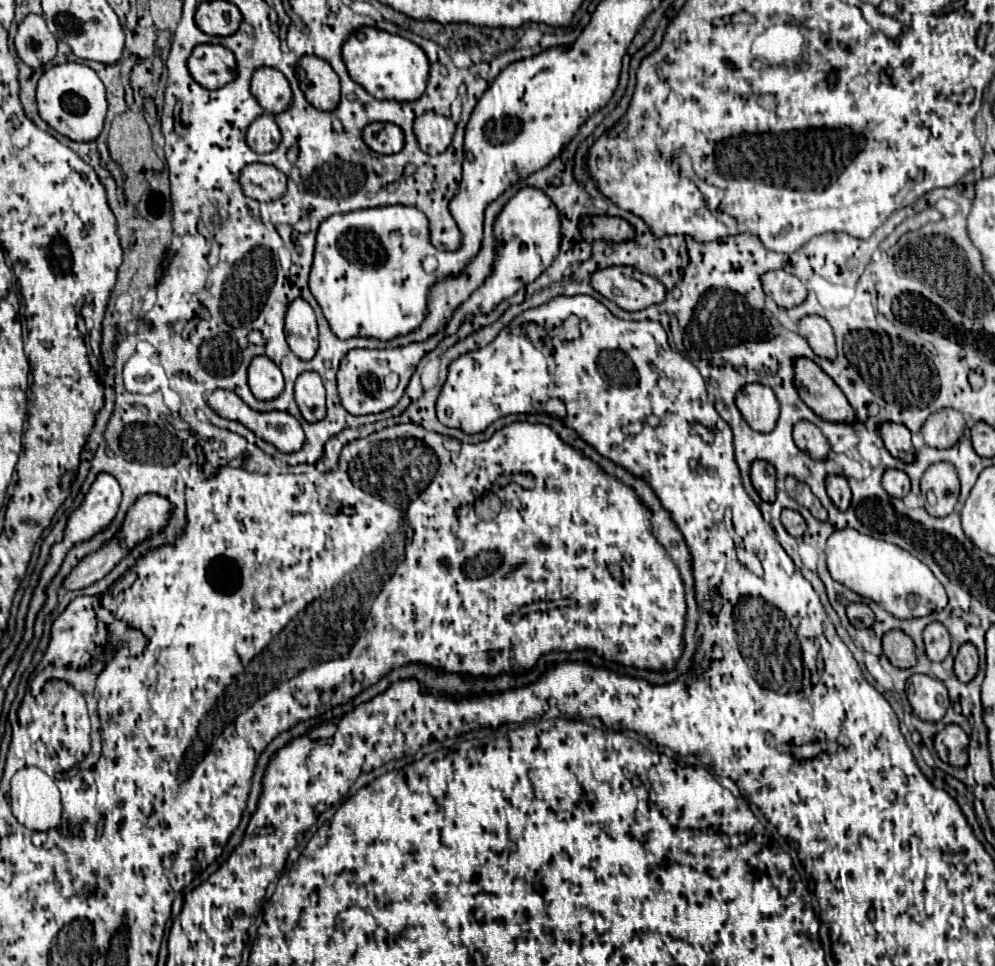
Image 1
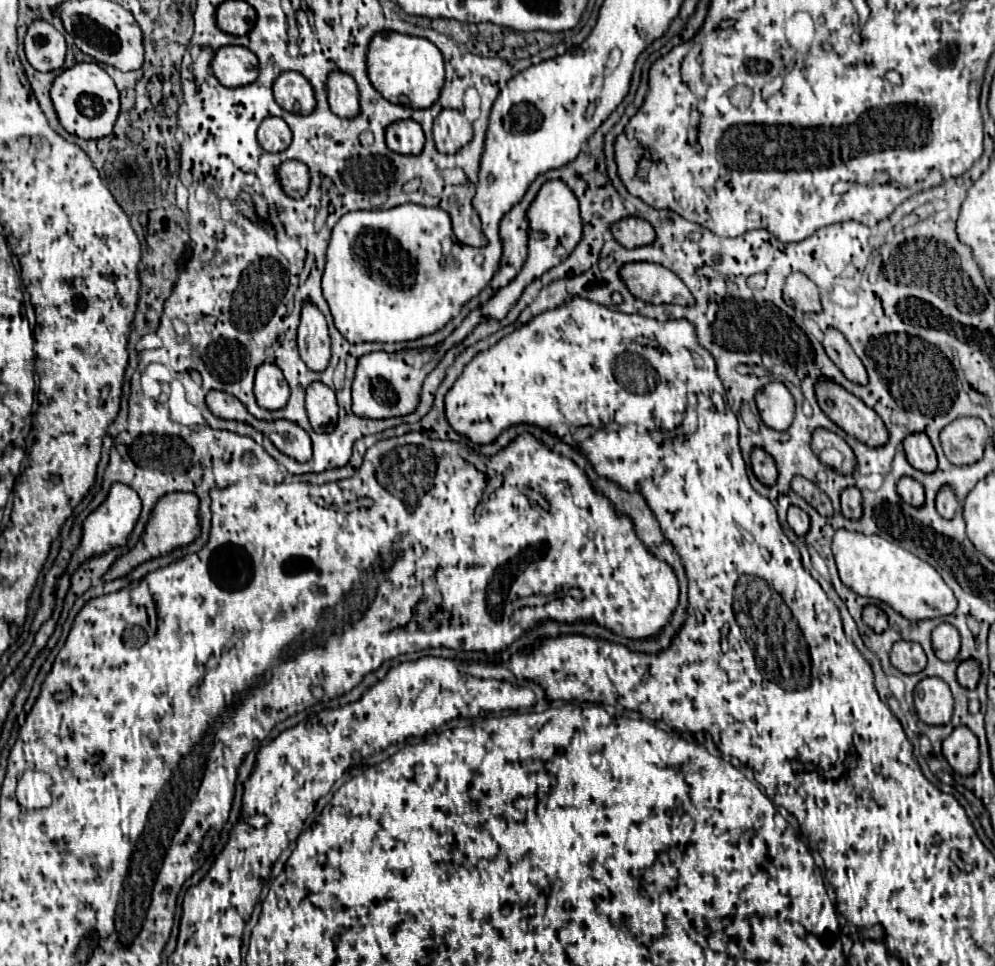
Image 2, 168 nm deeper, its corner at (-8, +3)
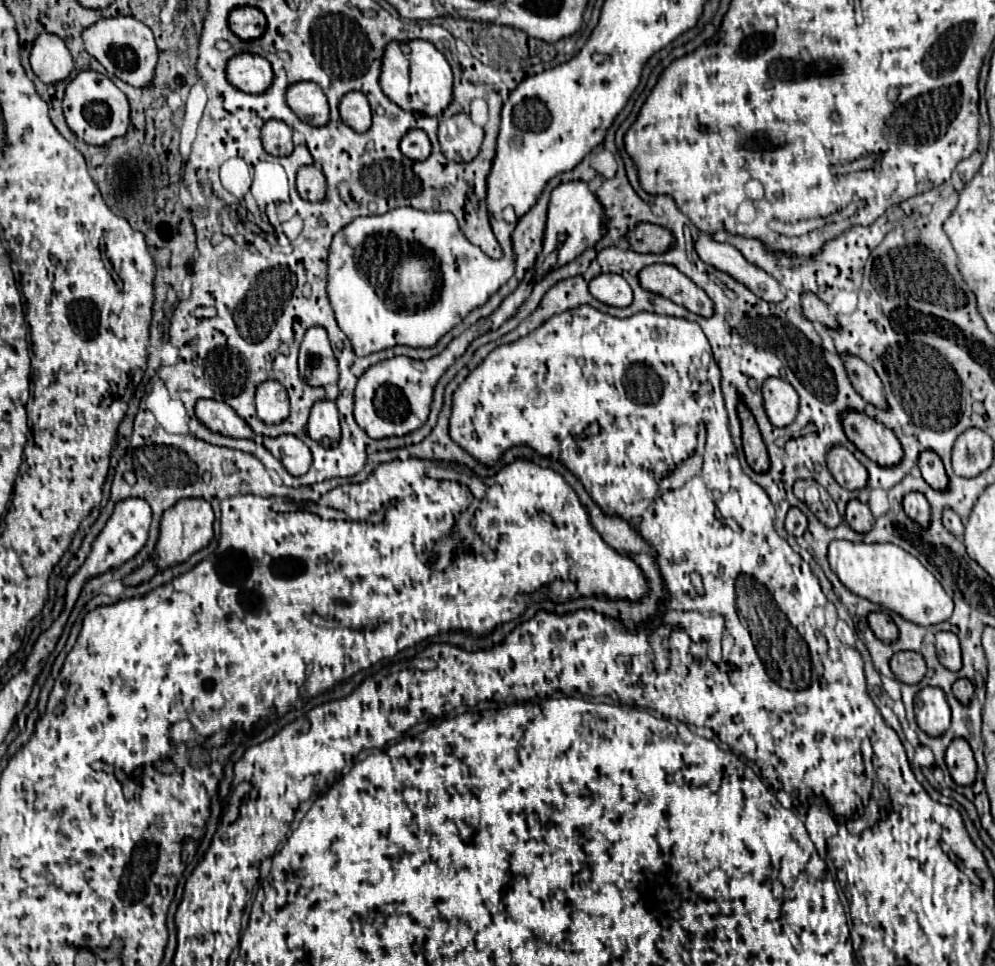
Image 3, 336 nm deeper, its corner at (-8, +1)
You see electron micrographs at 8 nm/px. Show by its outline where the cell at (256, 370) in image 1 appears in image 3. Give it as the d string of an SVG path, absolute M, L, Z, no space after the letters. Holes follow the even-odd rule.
M264 381L256 389L256 411L264 423L280 423L290 413L288 393L278 381Z

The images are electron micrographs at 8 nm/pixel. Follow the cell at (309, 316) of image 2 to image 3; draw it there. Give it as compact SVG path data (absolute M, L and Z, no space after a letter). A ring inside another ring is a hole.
M310 327L300 345L300 375L310 385L328 385L338 381L338 363L332 353L324 327Z

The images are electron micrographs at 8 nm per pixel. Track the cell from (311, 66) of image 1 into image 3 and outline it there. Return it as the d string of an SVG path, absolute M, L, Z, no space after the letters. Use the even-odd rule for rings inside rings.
M350 91L340 101L340 117L354 131L366 131L370 127L370 105L368 99L360 91Z

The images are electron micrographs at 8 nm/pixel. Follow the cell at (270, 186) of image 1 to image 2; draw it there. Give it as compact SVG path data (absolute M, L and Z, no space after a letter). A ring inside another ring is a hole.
M284 161L278 171L282 189L288 197L300 199L308 193L308 167L300 161Z

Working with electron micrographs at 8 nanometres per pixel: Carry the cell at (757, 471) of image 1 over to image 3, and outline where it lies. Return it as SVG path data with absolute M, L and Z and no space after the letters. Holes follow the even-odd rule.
M740 405L738 411L740 411L740 421L742 421L742 441L744 441L746 461L756 473L766 473L770 469L770 459L766 453L766 445L760 437L760 431L758 431L750 411L744 405Z

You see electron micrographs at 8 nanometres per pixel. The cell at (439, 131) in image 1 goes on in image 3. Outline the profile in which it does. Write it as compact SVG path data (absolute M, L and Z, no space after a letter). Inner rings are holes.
M466 113L442 119L438 125L438 141L446 159L466 163L472 161L482 145L484 131L476 127Z

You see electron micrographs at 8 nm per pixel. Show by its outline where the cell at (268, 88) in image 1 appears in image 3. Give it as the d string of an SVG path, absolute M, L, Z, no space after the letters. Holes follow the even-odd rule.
M292 83L286 89L286 103L304 123L310 123L314 127L328 123L328 101L316 83Z

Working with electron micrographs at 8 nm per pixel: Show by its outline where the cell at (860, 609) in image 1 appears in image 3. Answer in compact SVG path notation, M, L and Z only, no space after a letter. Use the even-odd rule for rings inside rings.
M870 613L868 615L868 625L874 631L874 635L886 643L890 643L892 639L896 639L898 629L894 625L894 621L890 619L888 613Z

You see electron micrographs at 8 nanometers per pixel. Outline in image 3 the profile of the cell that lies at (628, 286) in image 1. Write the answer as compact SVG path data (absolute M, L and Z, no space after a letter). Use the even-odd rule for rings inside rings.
M674 265L644 267L638 275L638 281L642 289L666 297L672 303L682 305L696 315L712 315L712 301L708 299L708 295L702 289L698 289L686 275L682 275Z

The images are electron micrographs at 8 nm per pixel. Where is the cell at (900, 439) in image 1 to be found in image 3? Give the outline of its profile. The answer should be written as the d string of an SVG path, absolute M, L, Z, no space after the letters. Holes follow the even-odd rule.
M922 451L918 455L918 469L920 469L924 481L932 489L944 489L948 485L948 477L942 467L942 461L934 451Z

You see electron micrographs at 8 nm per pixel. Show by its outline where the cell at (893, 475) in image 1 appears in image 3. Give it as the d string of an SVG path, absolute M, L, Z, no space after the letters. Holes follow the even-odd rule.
M910 491L904 495L904 511L908 513L908 517L912 517L922 527L926 527L930 523L928 499L918 491Z

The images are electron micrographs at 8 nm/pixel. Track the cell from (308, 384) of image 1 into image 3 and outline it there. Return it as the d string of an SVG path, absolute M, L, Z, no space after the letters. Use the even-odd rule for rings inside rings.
M322 399L312 405L308 419L308 435L324 447L334 447L340 441L340 421L336 403Z

